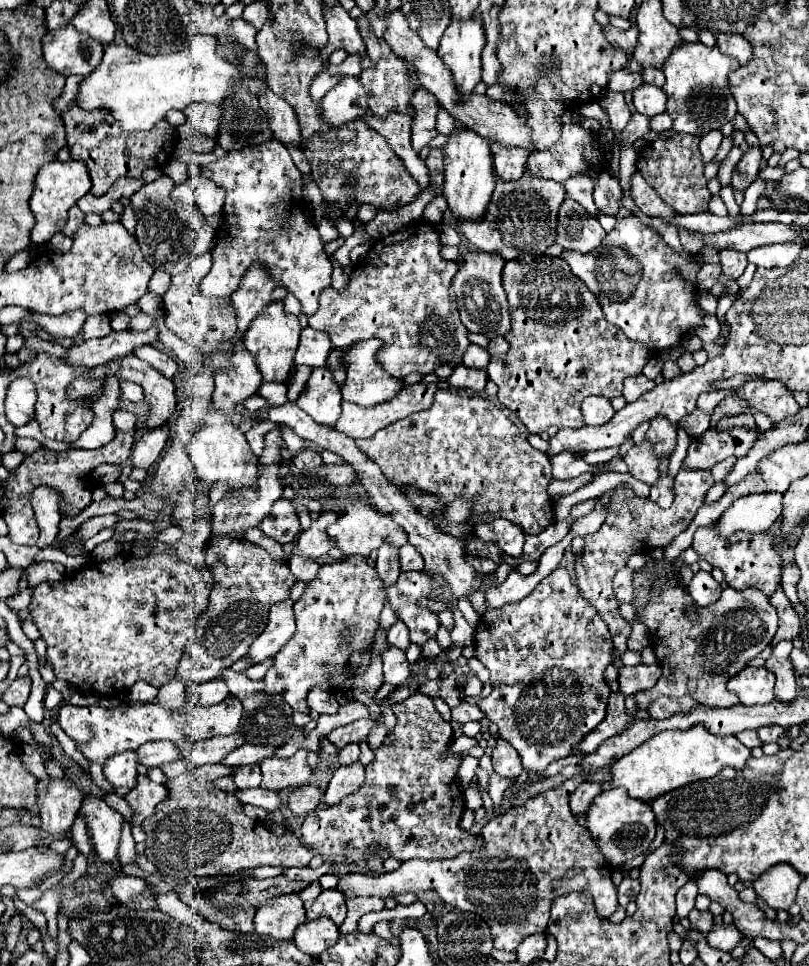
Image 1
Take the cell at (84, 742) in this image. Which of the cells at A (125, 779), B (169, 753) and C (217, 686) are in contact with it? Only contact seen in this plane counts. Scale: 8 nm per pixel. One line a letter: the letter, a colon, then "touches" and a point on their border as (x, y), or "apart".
A: touches (116, 753)
B: touches (155, 740)
C: touches (208, 705)

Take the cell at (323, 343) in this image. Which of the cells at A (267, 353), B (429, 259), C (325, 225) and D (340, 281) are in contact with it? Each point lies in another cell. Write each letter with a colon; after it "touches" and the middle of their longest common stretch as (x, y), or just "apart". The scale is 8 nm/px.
A: touches (296, 347)
B: touches (324, 332)
C: apart
D: apart

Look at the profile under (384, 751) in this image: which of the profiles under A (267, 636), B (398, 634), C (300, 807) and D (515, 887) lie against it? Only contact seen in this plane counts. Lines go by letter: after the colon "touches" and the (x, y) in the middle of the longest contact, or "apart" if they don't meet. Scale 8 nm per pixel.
A: apart
B: apart
C: touches (308, 813)
D: touches (448, 858)

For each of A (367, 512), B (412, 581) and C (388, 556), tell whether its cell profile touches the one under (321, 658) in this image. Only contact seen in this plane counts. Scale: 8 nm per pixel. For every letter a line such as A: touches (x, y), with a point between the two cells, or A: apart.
A: touches (355, 555)
B: touches (386, 594)
C: touches (380, 577)

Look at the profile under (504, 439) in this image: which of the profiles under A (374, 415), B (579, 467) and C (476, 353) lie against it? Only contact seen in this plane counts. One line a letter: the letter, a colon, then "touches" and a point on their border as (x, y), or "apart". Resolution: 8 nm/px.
A: touches (400, 419)
B: touches (551, 467)
C: apart

